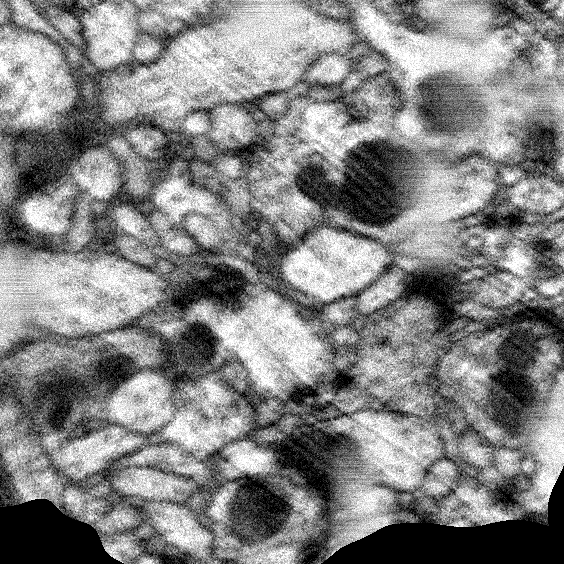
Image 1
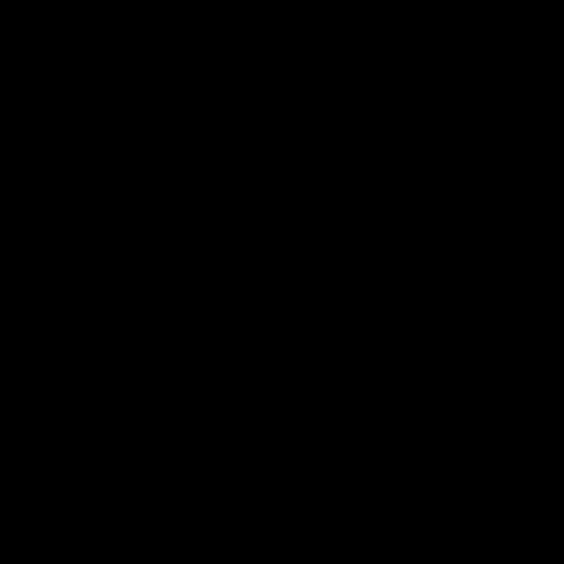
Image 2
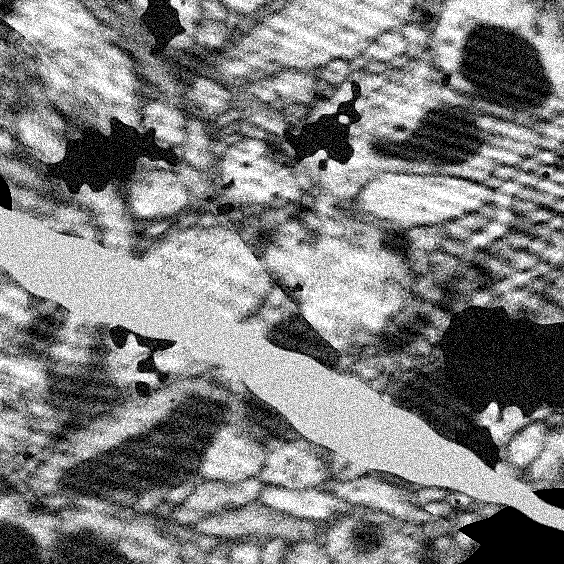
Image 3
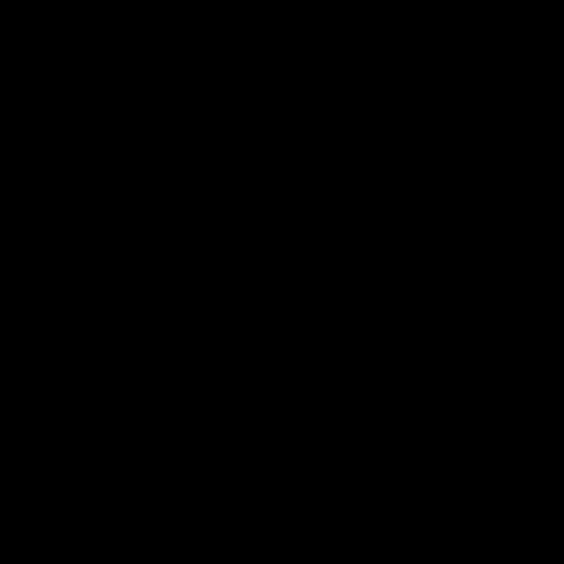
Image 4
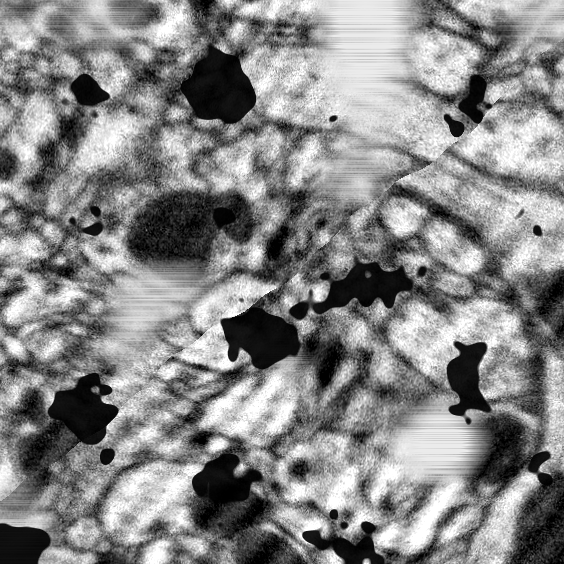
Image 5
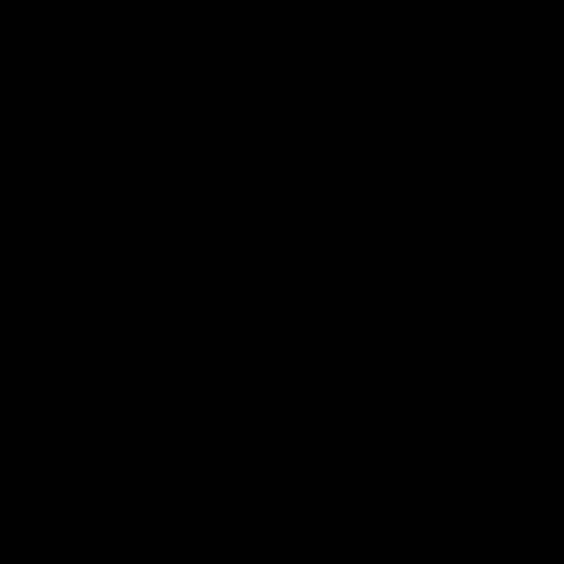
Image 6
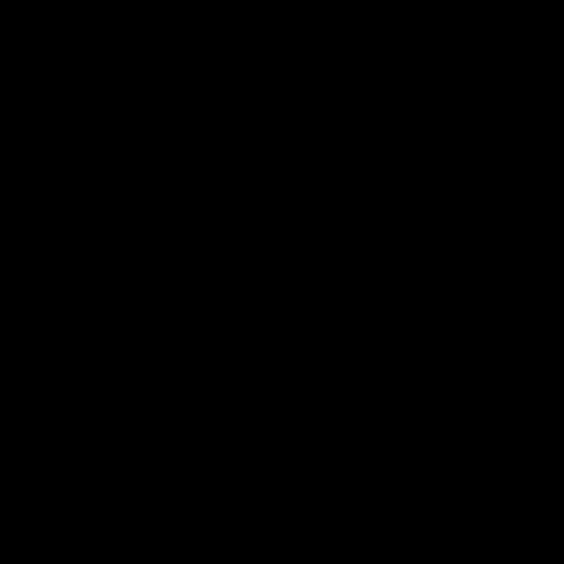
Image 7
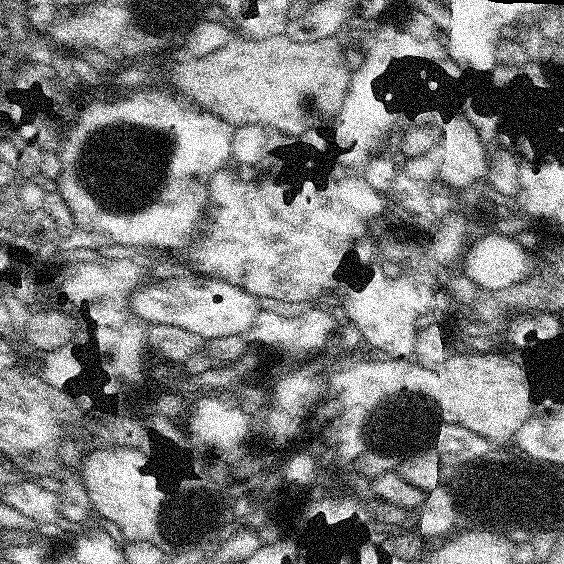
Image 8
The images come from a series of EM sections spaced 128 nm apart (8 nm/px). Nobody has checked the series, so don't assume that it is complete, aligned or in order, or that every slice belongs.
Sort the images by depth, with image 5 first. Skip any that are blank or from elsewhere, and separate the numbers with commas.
5, 1, 3, 8

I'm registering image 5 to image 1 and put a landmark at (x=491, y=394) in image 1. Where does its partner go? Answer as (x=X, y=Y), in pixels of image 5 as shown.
(x=63, y=438)

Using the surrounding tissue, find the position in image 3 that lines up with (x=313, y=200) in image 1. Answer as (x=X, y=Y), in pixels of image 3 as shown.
(x=376, y=150)

